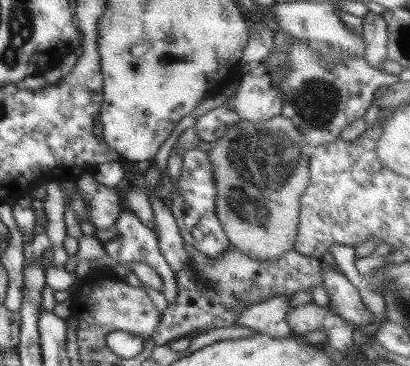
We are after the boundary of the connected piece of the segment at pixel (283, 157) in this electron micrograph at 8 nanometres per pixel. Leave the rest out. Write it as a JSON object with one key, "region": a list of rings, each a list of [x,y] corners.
{"region":[[[275,116],[265,121],[247,121],[239,120],[239,123],[235,123],[232,128],[225,130],[224,136],[221,136],[218,140],[211,143],[211,148],[207,150],[206,155],[209,156],[209,162],[213,166],[213,172],[215,172],[215,192],[217,197],[215,198],[215,211],[218,220],[221,222],[221,226],[227,235],[227,238],[231,241],[231,244],[239,251],[250,256],[255,260],[267,260],[276,259],[281,255],[288,253],[290,250],[294,250],[294,244],[298,235],[298,224],[300,222],[300,200],[303,192],[307,190],[309,185],[309,160],[312,148],[308,147],[306,137],[295,127],[293,121],[285,116]]]}

